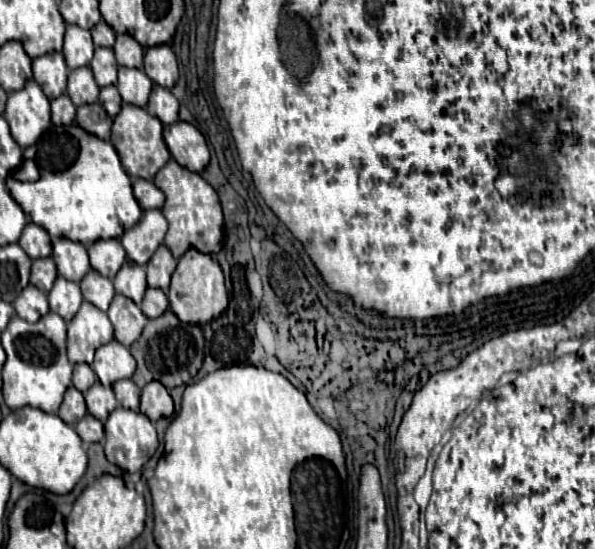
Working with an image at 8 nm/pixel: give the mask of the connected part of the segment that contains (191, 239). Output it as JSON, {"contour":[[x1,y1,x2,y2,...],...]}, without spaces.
{"contour":[[168,160,168,164,154,176,154,184,166,194,166,204,162,208,168,220,166,246,172,256,180,258,190,248,196,248,204,254,216,254,222,248,224,240,224,216,216,190,196,172,188,172,176,160]]}

